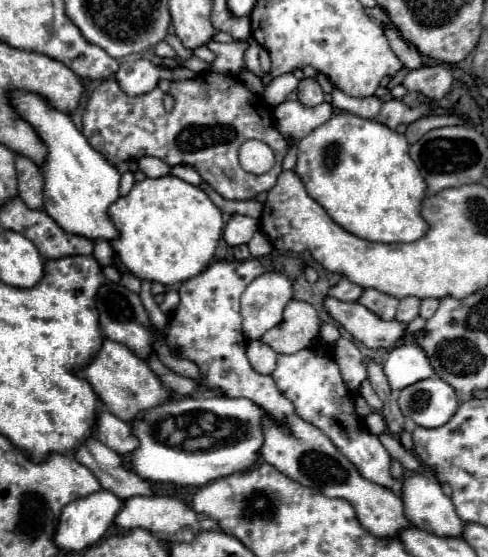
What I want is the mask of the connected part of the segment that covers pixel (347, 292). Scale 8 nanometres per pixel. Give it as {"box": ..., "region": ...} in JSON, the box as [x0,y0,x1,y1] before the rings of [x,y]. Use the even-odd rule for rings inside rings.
{"box":[329,277,363,301],"region":[[[341,277],[339,283],[329,289],[329,295],[335,297],[335,299],[341,299],[341,301],[357,301],[359,295],[361,295],[361,291],[363,289],[359,285],[351,283],[347,277]]]}

